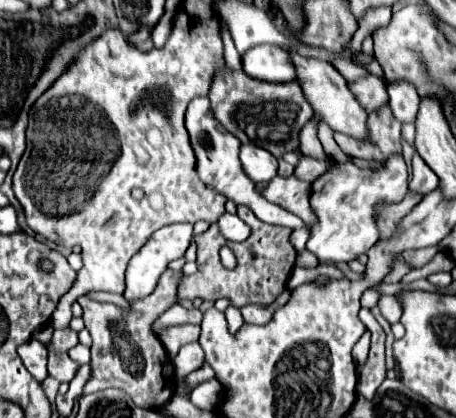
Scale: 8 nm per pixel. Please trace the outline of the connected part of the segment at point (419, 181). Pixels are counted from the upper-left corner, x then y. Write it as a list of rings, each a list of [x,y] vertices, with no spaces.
[[[415,154],[413,156],[413,164],[411,164],[409,188],[415,190],[415,192],[421,192],[421,194],[429,194],[437,186],[439,186],[437,174],[433,174],[433,170],[425,164],[425,160],[421,160],[421,156]]]

